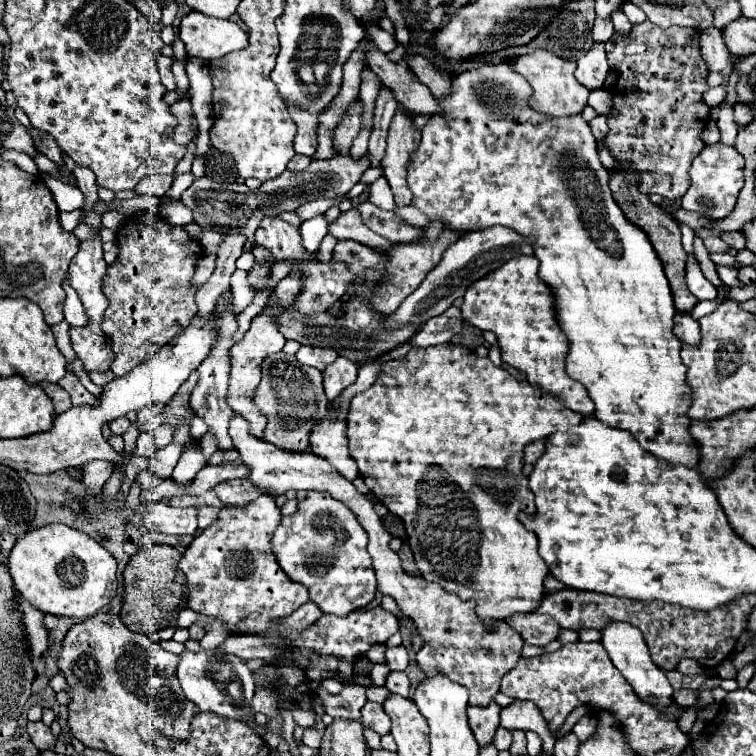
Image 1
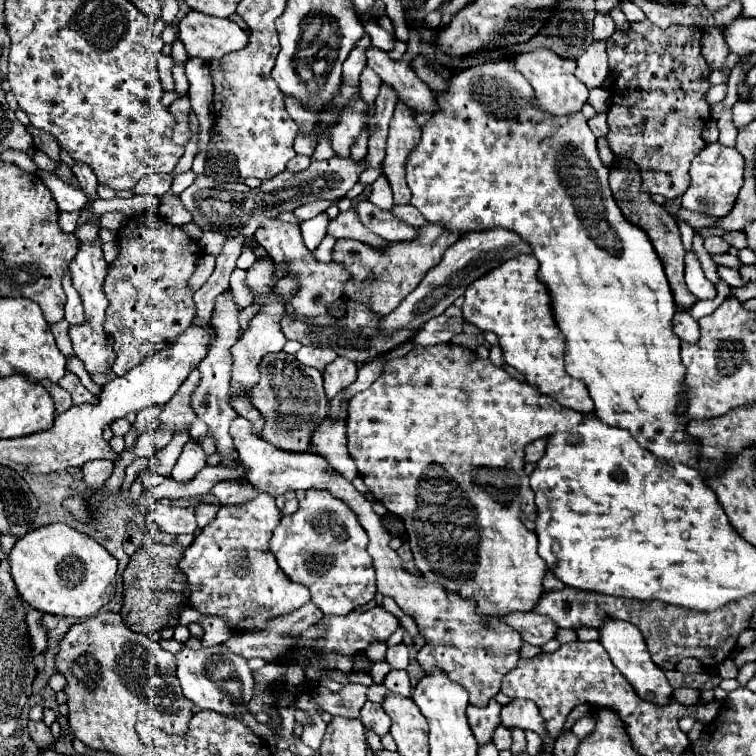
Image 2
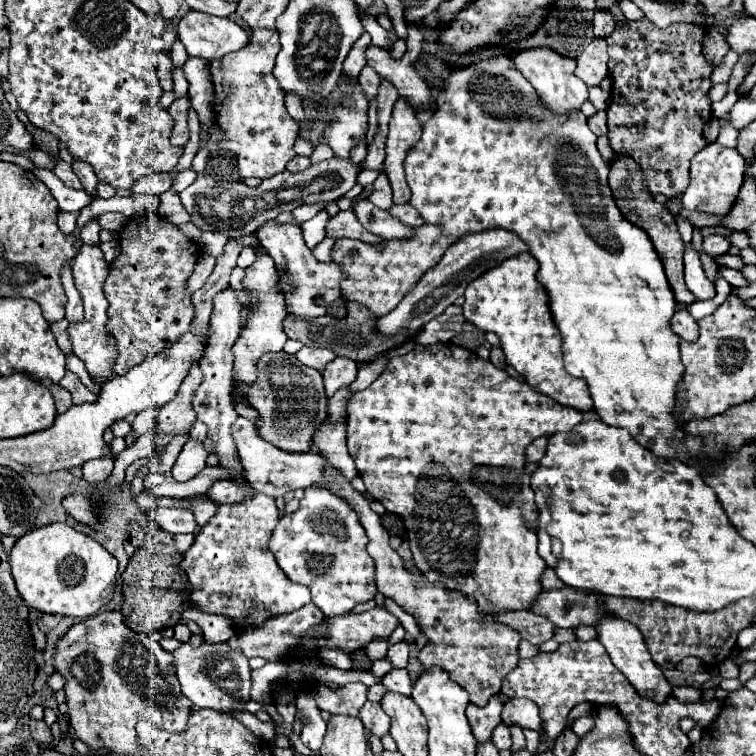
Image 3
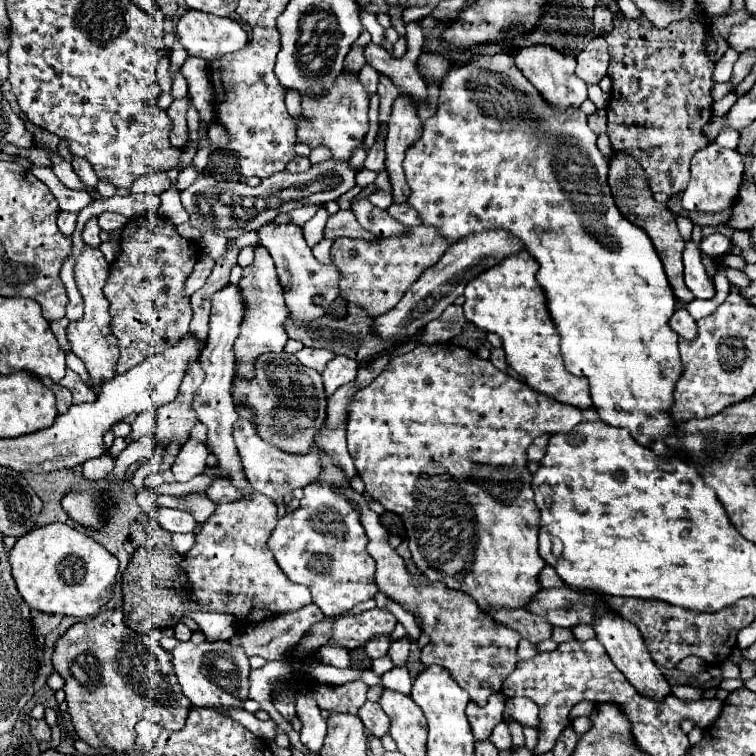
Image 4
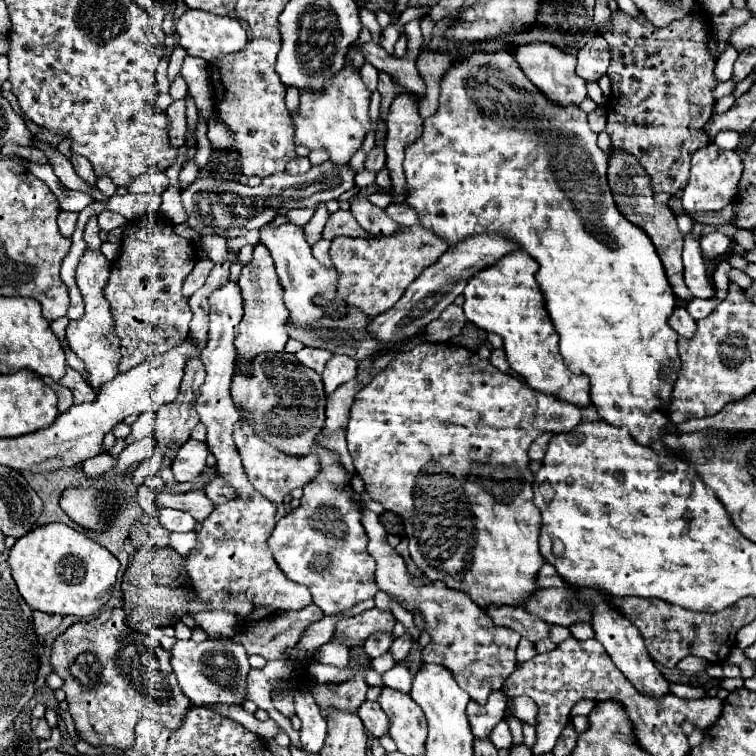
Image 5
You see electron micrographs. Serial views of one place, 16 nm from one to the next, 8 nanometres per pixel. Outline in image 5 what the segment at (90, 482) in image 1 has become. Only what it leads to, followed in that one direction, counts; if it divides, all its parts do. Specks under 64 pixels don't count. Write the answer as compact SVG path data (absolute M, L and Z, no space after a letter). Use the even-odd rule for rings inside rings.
M100 454L100 456L94 456L90 460L84 460L82 468L88 476L100 476L104 472L108 472L112 466L114 466L114 458L110 454Z

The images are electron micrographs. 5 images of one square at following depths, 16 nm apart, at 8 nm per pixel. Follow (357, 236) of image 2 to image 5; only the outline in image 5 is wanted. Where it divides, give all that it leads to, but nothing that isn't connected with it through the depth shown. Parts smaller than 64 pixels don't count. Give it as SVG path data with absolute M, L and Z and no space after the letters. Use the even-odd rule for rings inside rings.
M338 210L338 212L330 214L330 218L322 230L322 238L326 238L326 240L332 240L336 236L368 236L368 232L364 228L360 228L360 224L354 220L352 212Z

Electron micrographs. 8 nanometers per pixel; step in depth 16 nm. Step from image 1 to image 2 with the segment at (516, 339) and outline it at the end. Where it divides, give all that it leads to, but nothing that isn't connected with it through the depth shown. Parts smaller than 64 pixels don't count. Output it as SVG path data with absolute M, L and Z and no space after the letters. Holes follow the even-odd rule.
M520 254L506 260L492 272L474 280L464 294L464 318L484 332L494 332L500 338L504 362L526 376L528 384L552 396L556 402L578 410L592 412L594 404L584 382L568 376L564 370L564 340L552 320L550 296L544 284L536 278L538 260L532 254Z

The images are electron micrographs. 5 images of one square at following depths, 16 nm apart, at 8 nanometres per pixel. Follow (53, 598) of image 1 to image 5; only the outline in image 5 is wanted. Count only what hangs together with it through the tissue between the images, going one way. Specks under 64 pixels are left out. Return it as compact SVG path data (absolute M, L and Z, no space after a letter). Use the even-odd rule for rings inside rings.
M66 524L38 526L26 536L18 538L16 544L10 548L8 564L12 568L12 578L18 586L18 592L32 606L32 610L40 610L48 614L62 614L62 616L72 614L80 618L94 616L110 600L112 588L116 584L116 574L120 568L120 562L116 560L116 556L112 556L104 546L100 546L92 538L84 536L82 532Z

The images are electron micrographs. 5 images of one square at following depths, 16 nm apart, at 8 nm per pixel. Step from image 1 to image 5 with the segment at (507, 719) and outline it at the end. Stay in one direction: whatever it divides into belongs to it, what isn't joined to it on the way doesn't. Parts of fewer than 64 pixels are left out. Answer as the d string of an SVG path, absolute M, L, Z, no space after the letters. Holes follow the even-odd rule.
M518 696L512 700L512 706L508 706L508 710L514 712L514 716L522 722L528 722L528 724L536 724L536 704L532 698L528 696Z

